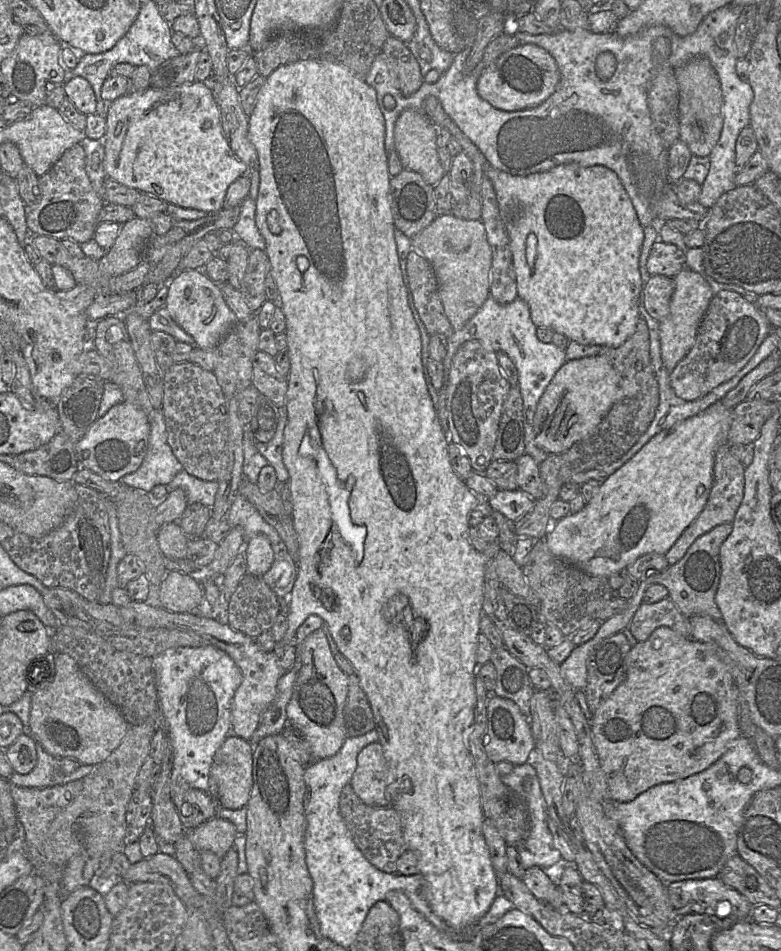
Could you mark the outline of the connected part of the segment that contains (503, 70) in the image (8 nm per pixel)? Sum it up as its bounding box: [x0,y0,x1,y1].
[477,44,559,112]

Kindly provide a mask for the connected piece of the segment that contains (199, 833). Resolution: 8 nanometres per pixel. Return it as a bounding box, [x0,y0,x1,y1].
[188,816,237,860]

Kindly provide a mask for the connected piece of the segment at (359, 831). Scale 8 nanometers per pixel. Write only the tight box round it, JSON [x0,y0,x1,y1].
[339,784,408,873]

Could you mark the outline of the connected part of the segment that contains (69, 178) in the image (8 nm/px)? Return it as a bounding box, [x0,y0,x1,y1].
[26,142,104,244]

